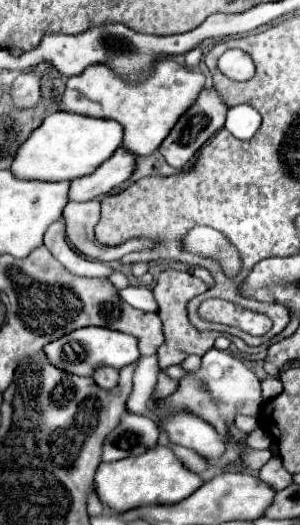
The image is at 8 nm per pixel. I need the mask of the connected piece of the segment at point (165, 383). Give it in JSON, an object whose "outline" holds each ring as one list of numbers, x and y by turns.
{"outline":[[163,372,159,374,159,382,157,382,157,388,155,388,155,394,153,396,167,396,167,394,171,394,173,390,177,388,177,382,175,380,171,380,171,378,167,378]]}

